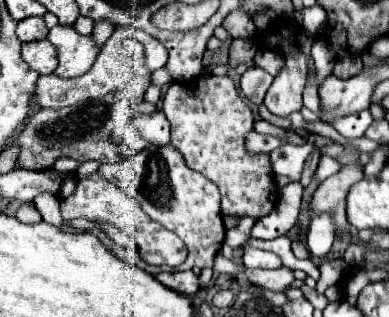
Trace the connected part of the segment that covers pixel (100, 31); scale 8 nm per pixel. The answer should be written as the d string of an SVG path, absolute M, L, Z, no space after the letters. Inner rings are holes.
M100 20L94 23L93 35L94 40L98 43L100 50L102 49L104 43L110 37L114 30L112 23L108 20Z

